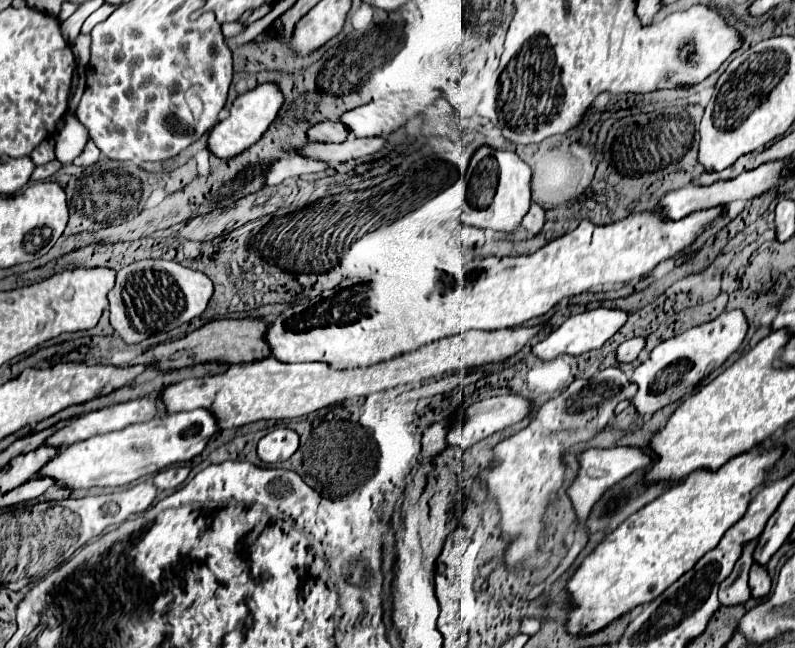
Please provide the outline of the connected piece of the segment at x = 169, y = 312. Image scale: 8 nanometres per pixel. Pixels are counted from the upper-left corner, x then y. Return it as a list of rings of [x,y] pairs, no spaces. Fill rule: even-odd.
[[[147,259],[117,271],[115,287],[107,293],[109,323],[125,343],[139,343],[155,333],[171,331],[193,317],[199,317],[213,295],[213,283],[199,271],[175,261]]]

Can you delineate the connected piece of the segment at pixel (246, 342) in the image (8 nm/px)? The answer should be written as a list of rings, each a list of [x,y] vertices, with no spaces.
[[[221,319],[221,321],[209,321],[207,325],[199,327],[197,331],[175,339],[171,343],[161,343],[157,347],[147,349],[143,355],[135,357],[129,365],[147,365],[153,371],[165,371],[165,369],[183,369],[199,363],[241,363],[241,361],[255,361],[269,357],[267,343],[263,343],[263,327],[267,327],[269,321],[257,321],[257,319]]]

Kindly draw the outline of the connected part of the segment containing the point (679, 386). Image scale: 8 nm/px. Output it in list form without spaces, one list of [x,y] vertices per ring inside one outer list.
[[[735,309],[725,311],[709,323],[703,323],[699,327],[693,327],[677,337],[659,343],[651,351],[647,361],[643,361],[629,377],[629,383],[637,385],[637,393],[631,397],[629,403],[635,407],[639,415],[653,415],[655,411],[681,399],[683,395],[691,395],[701,379],[705,379],[711,371],[719,369],[725,363],[725,359],[739,349],[745,335],[747,335],[747,319],[743,311]]]

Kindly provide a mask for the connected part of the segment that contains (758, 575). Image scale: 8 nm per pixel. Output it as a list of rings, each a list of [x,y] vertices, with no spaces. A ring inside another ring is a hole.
[[[751,567],[751,573],[749,573],[749,589],[751,589],[751,597],[753,599],[759,599],[759,597],[765,597],[769,595],[769,589],[771,589],[771,579],[769,579],[769,573],[765,567]]]

